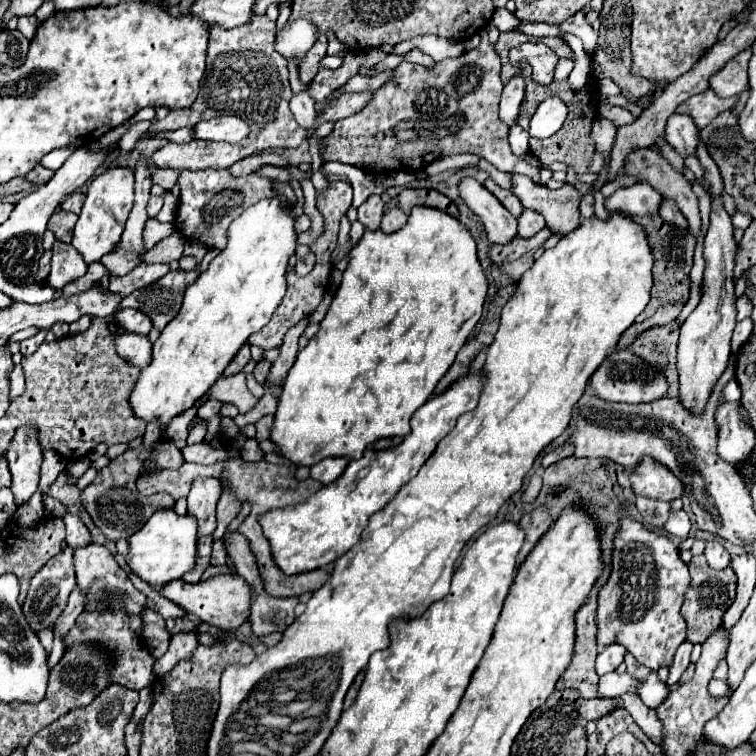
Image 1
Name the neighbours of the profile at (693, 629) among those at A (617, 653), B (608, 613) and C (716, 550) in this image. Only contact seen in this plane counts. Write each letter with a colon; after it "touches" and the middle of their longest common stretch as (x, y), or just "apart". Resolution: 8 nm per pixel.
A: apart
B: touches (684, 600)
C: touches (711, 567)

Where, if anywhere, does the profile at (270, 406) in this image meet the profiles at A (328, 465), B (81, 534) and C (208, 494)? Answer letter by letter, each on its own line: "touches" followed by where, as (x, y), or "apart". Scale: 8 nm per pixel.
A: apart
B: apart
C: apart

